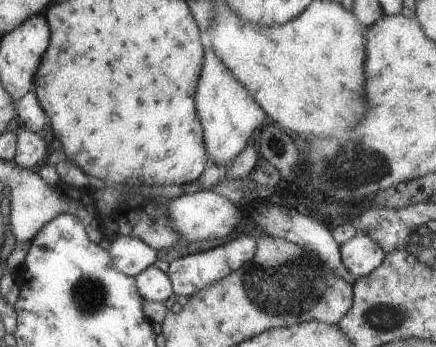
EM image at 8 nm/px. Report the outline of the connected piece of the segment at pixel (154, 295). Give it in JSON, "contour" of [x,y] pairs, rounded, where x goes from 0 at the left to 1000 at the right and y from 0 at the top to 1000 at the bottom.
{"contour":[[[342,767],[310,798],[314,839],[333,867],[378,870],[399,847],[392,807],[360,767]]]}

